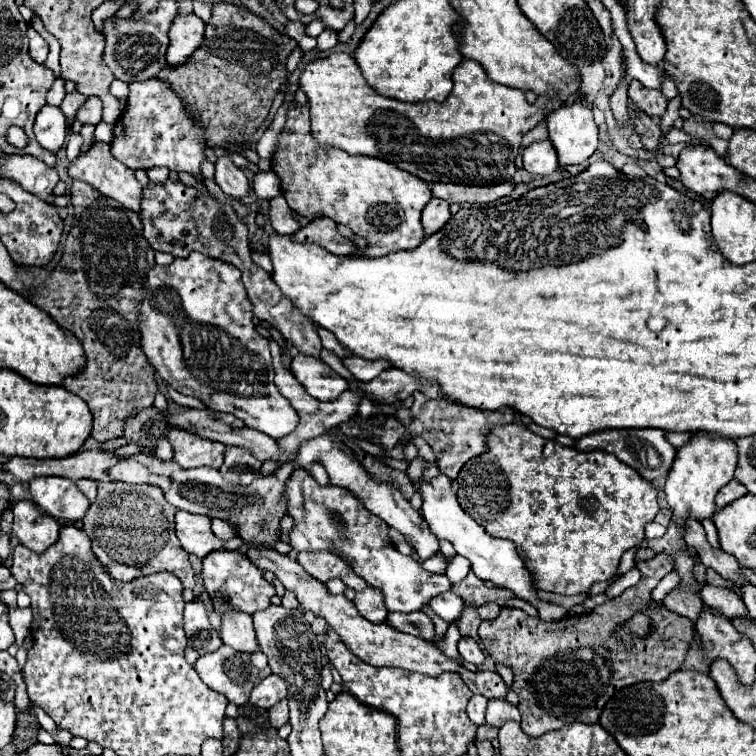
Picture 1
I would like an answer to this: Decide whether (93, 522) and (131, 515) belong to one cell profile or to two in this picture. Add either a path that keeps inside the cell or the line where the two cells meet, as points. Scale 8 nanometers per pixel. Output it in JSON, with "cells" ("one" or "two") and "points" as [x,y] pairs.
{"cells":"one","points":[[110,511]]}

